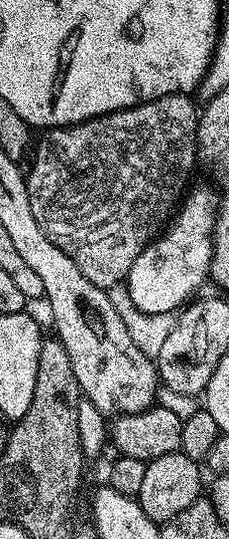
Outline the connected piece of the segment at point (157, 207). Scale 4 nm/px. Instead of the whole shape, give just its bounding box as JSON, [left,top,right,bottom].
[26,95,199,289]

